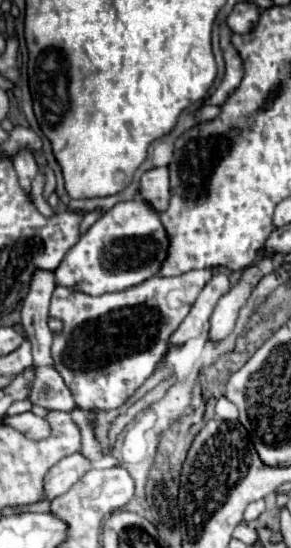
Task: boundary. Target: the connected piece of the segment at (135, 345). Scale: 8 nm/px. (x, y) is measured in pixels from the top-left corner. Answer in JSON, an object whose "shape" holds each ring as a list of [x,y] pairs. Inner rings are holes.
{"shape":[[[188,271],[176,277],[154,277],[138,287],[130,287],[120,293],[104,293],[100,297],[86,295],[70,287],[56,287],[50,301],[48,317],[62,321],[62,331],[54,333],[52,359],[54,367],[70,389],[76,407],[82,411],[116,409],[120,407],[158,367],[164,357],[168,337],[178,329],[182,319],[188,315],[196,295],[202,291],[206,281],[210,281],[210,271]]]}

